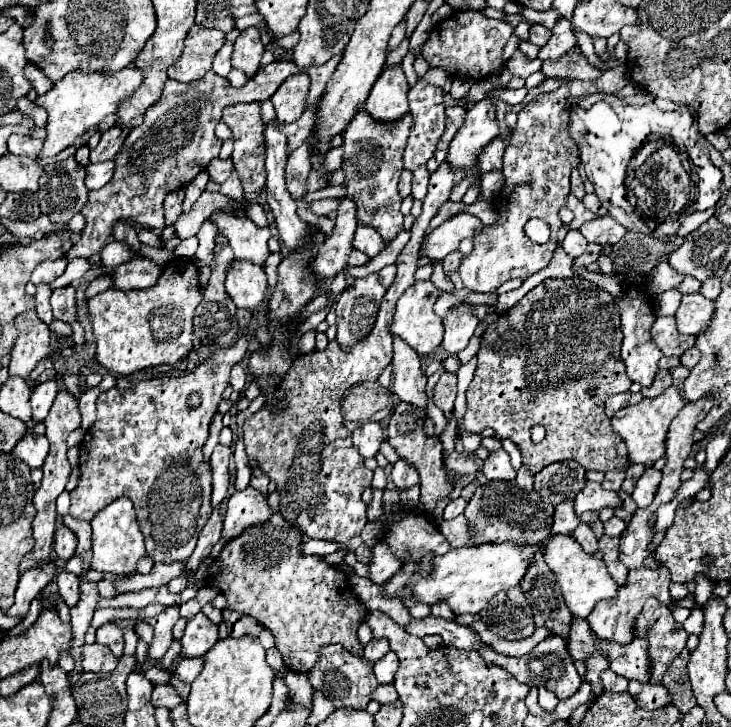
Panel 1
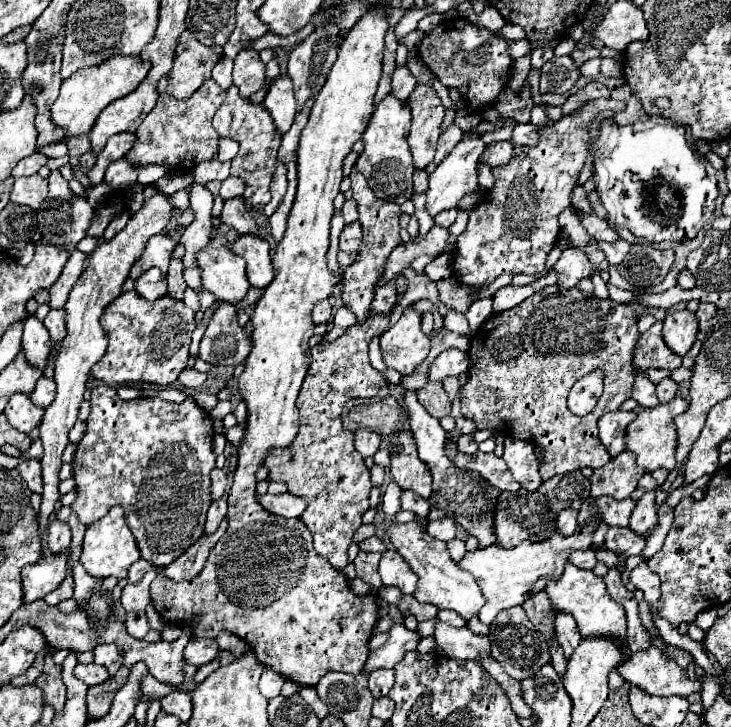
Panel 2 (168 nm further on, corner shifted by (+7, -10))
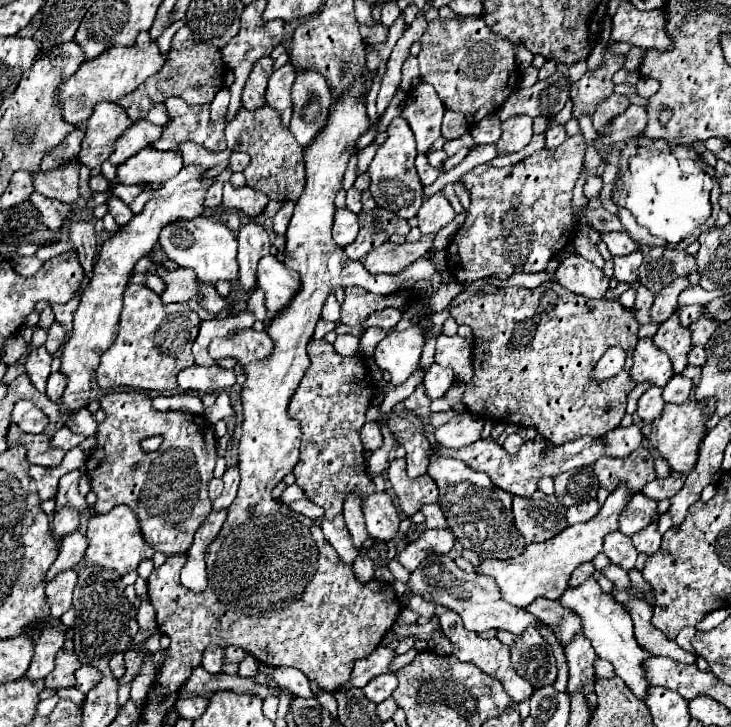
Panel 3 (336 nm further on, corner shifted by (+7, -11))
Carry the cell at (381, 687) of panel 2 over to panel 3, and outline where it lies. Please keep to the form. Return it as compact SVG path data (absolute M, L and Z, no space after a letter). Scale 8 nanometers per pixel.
M385 674L385 676L377 676L373 678L365 688L363 694L373 702L373 704L381 704L383 700L387 700L393 690L397 688L397 678L395 674Z

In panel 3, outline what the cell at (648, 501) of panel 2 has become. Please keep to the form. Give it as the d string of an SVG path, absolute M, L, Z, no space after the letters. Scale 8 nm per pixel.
M657 522L649 524L645 530L637 532L633 538L633 546L639 554L655 554L661 548L661 534L657 532Z

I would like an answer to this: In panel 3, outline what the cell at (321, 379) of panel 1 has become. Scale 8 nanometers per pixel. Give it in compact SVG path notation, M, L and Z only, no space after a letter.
M311 340L307 344L307 354L311 358L311 366L287 408L289 416L299 420L303 432L301 454L293 474L307 498L325 510L325 516L321 518L325 540L337 550L343 562L353 562L359 550L355 548L345 520L341 518L341 510L351 492L357 492L361 498L375 492L375 486L365 472L367 466L359 440L359 432L365 424L365 412L375 396L375 380L359 356L343 358L335 354L333 346L325 340Z

